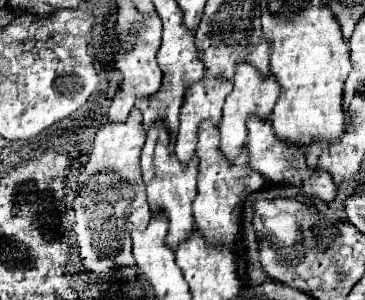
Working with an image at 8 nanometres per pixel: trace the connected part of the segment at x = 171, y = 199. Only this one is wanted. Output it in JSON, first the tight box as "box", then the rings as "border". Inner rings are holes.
{"box":[141,127,197,249],"border":[[[151,127],[147,131],[147,141],[141,153],[141,169],[143,169],[143,179],[147,185],[147,197],[151,211],[165,213],[169,219],[169,235],[167,235],[167,245],[171,249],[177,249],[177,245],[191,235],[193,227],[193,213],[191,213],[191,203],[197,195],[197,153],[187,167],[175,159],[175,153],[169,149],[171,135],[167,135],[167,127]]]}

